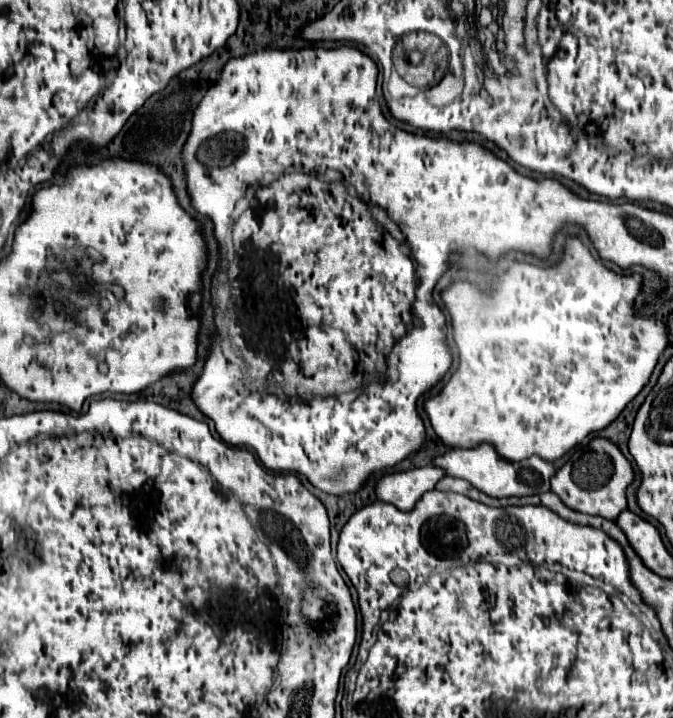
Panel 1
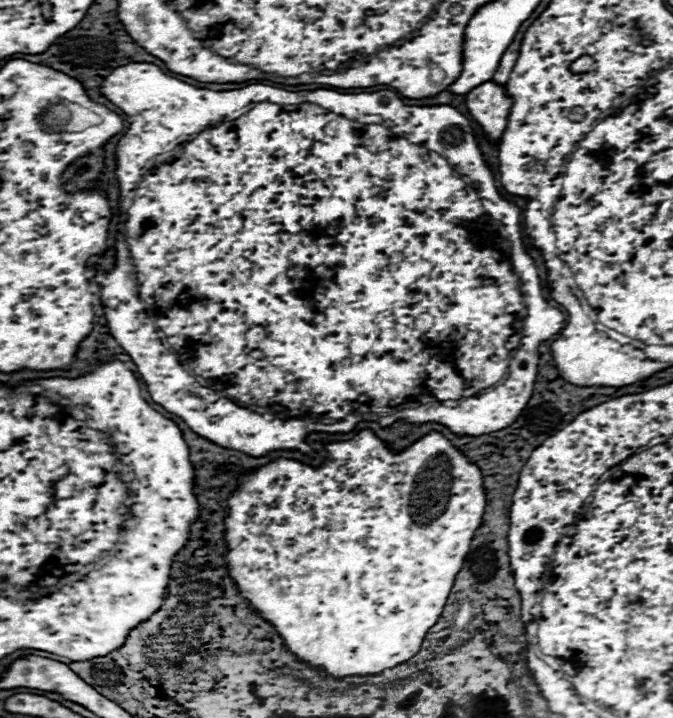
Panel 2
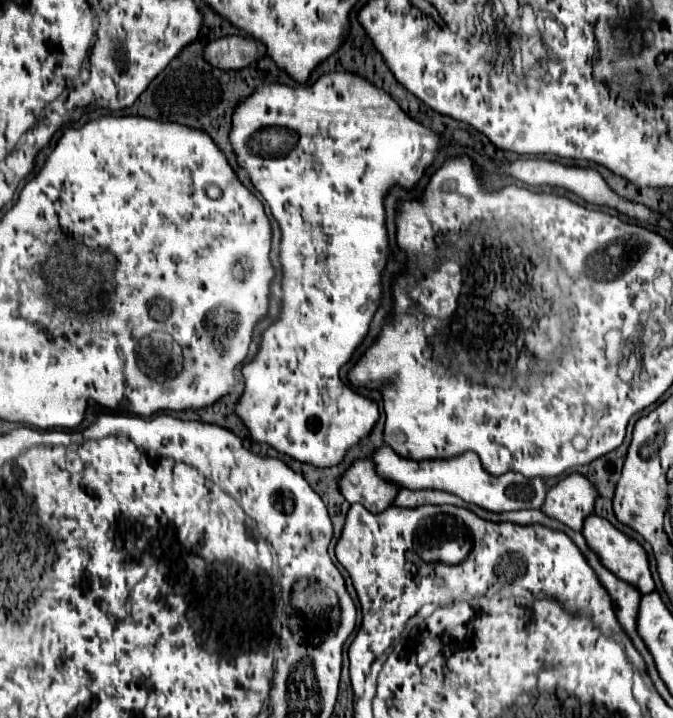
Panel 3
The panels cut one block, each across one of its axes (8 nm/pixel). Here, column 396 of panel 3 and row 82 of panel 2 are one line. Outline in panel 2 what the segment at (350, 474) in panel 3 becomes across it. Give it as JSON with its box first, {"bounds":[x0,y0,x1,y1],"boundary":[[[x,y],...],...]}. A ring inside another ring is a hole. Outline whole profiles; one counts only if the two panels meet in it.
{"bounds":[466,82,512,144],"boundary":[[[484,82],[472,92],[466,94],[466,108],[472,114],[472,118],[480,124],[484,136],[498,144],[500,136],[506,130],[508,114],[510,114],[512,100],[504,94],[504,86]]]}

